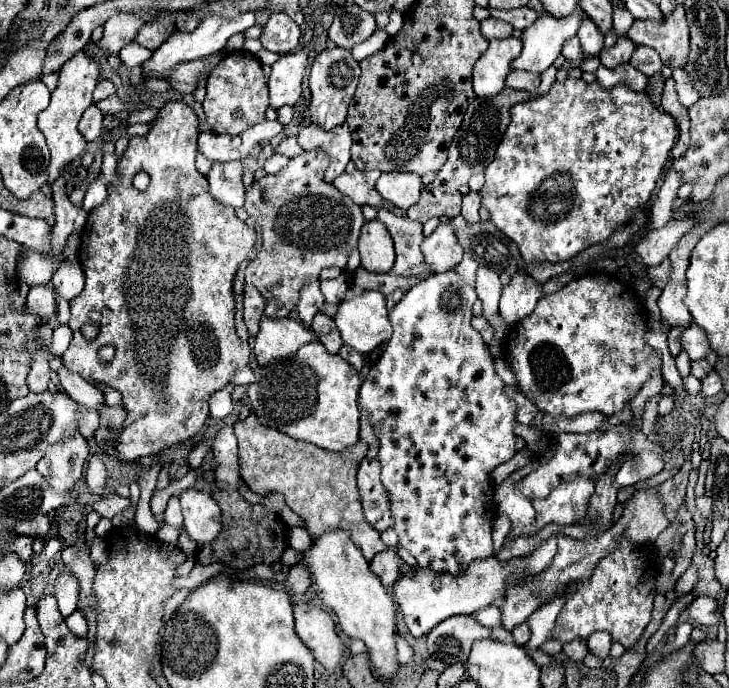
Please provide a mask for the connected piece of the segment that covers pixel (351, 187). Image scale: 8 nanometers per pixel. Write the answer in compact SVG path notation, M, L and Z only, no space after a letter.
M355 169L351 173L337 175L337 179L333 179L333 185L341 193L351 197L357 205L373 205L373 207L381 209L383 199L375 189L375 183L377 183L379 175L381 175L381 171L377 171L377 169L373 169L373 171Z

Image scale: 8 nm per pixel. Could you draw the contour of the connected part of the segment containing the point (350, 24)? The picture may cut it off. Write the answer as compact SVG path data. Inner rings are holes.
M345 3L335 11L335 19L329 27L329 39L339 47L351 49L353 45L371 37L375 29L377 27L371 13L365 13L355 3Z

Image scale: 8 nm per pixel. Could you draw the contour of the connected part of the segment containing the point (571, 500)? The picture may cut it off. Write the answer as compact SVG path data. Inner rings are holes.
M575 477L565 485L559 485L549 497L535 499L533 505L537 509L537 531L551 521L559 525L581 523L587 513L587 503L593 495L593 489L595 483L591 479Z

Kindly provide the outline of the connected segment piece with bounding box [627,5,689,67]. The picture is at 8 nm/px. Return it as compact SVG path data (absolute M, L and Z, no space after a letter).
M677 5L671 15L663 15L657 23L653 19L635 19L627 37L635 45L649 45L657 49L663 63L669 67L683 67L689 55L689 27L683 5Z

